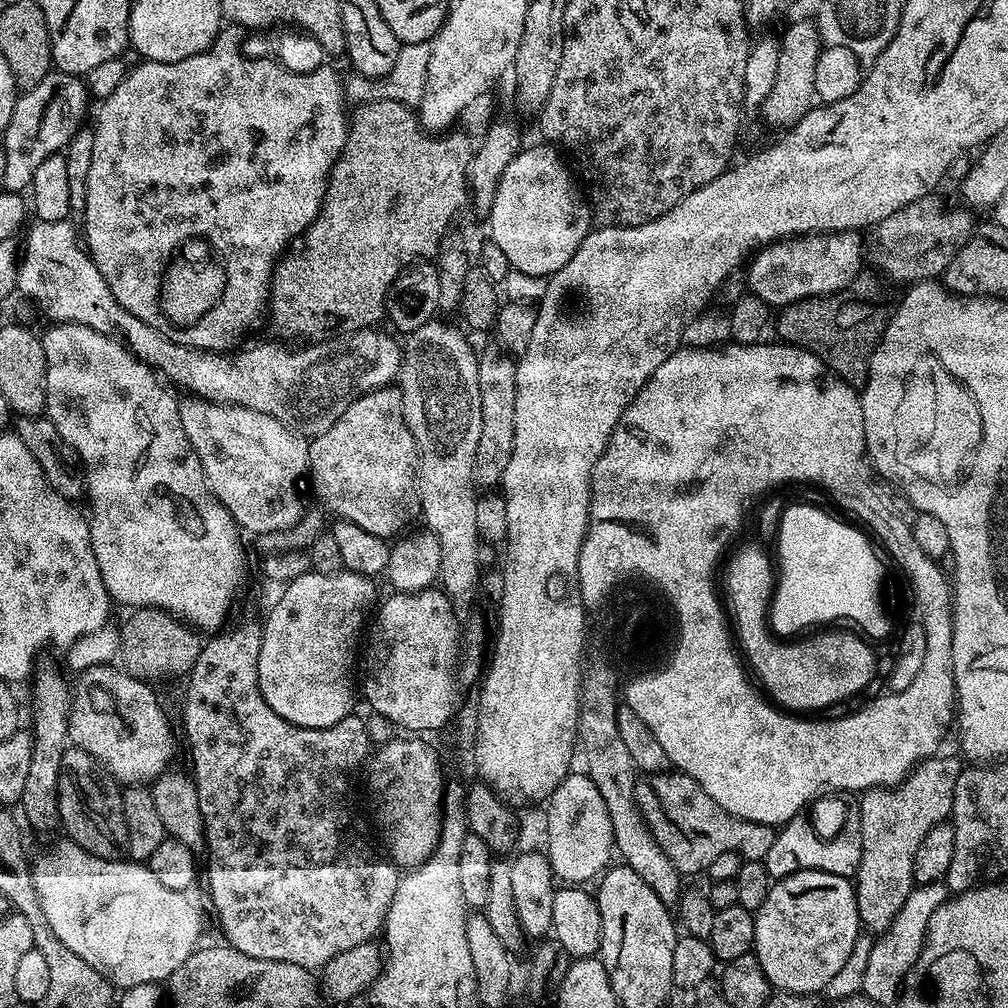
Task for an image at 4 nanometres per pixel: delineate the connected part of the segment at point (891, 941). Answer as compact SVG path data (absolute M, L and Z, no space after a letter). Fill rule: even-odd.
M947 883L921 884L913 887L902 910L894 918L891 927L873 943L870 950L870 958L866 958L866 975L862 977L860 992L870 997L881 1006L895 1005L904 987L904 981L912 972L912 967L918 962L918 958L924 949L924 940L928 936L930 918L934 918L934 912L944 905L950 898Z

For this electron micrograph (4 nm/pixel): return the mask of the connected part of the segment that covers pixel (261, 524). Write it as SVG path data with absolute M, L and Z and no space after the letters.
M185 395L179 401L182 430L194 446L202 462L209 490L219 498L222 506L236 520L245 533L279 533L291 530L305 515L306 508L300 501L300 479L308 476L309 441L295 428L287 428L278 418L254 408L238 404L219 404L202 400L199 396Z

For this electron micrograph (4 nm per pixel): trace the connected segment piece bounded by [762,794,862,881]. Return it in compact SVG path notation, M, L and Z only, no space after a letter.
M834 794L829 797L832 805L839 806L840 816L832 830L808 824L807 815L801 814L788 821L777 831L774 846L763 860L765 869L773 881L781 880L795 872L809 868L849 878L855 877L862 858L862 834L860 833L860 810L855 803L847 804L845 797Z

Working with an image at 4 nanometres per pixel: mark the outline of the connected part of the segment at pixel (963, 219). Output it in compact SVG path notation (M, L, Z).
M933 194L918 198L918 202L910 202L910 206L902 206L890 218L882 218L882 222L872 225L868 240L866 236L866 260L885 281L911 286L922 280L936 280L972 235L973 213L963 207L947 208L938 197Z

